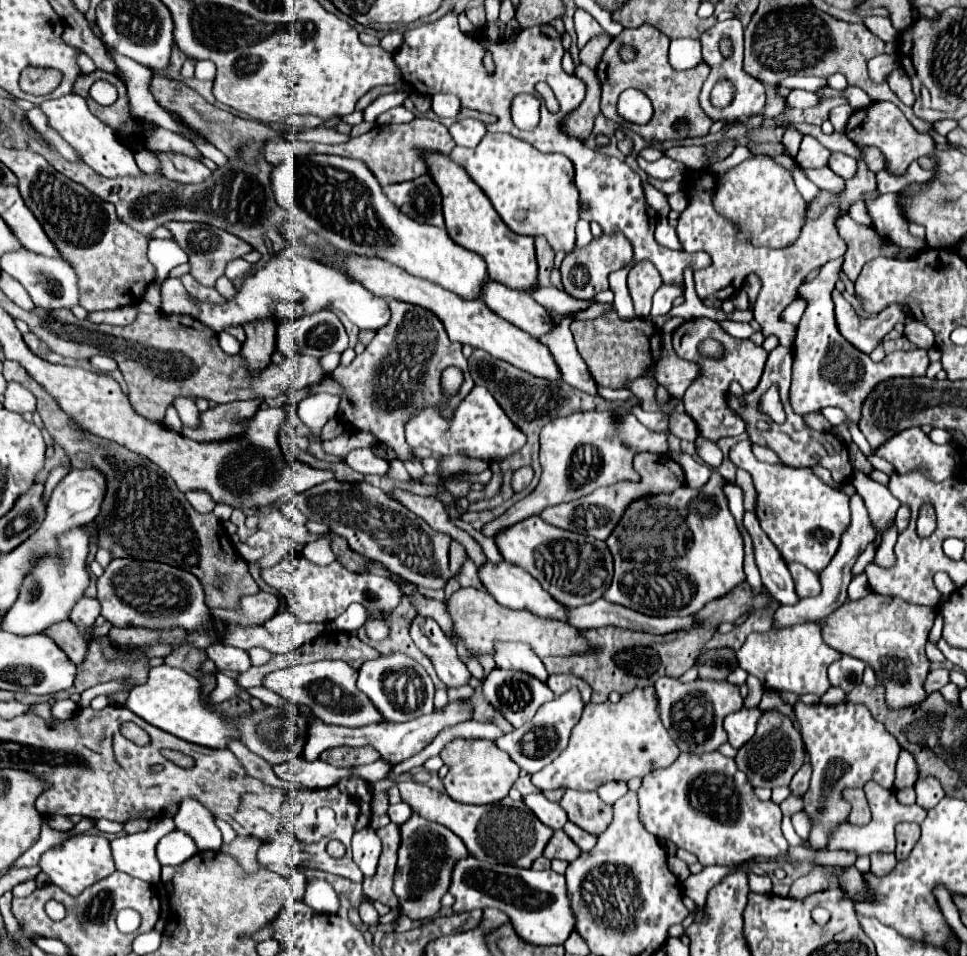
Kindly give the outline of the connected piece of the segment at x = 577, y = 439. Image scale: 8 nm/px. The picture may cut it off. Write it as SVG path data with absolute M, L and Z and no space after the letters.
M583 411L573 413L569 417L559 417L557 421L549 421L549 425L541 431L541 467L543 475L539 485L531 495L515 503L501 517L483 525L481 533L485 537L495 537L503 529L517 525L533 515L539 515L543 509L575 501L593 493L599 487L615 485L619 481L639 481L631 461L633 455L643 449L649 453L667 453L667 437L665 433L651 433L645 425L641 425L633 413L615 415L613 411Z

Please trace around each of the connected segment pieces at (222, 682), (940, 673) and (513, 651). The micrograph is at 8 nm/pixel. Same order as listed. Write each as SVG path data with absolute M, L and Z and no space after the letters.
M221 672L216 673L215 676L217 685L209 696L209 701L212 705L222 703L237 696L240 686L235 679Z
M933 669L925 681L925 691L933 693L939 691L943 685L949 683L949 669Z
M497 643L495 663L501 669L529 673L531 677L539 679L541 683L547 683L547 679L549 679L549 673L545 669L543 661L525 643Z

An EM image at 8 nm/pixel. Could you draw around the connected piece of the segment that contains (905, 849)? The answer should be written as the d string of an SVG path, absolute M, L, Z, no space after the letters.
M901 823L896 826L897 845L894 854L898 862L909 856L909 851L919 841L919 833L921 833L921 829L917 823Z

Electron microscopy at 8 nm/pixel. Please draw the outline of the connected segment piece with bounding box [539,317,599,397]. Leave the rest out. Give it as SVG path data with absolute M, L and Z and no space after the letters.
M571 317L561 319L559 327L555 327L551 333L541 337L539 341L545 343L549 347L549 351L553 353L553 357L557 359L557 367L561 369L563 381L577 387L579 391L585 391L593 397L599 397L597 383L591 377L587 363L583 361L583 357L575 349L575 341L573 341L573 335L569 331L571 321L573 321Z

